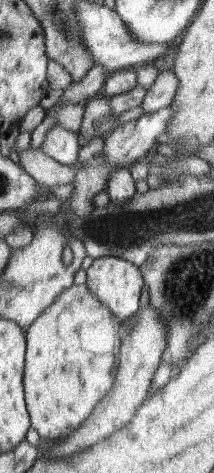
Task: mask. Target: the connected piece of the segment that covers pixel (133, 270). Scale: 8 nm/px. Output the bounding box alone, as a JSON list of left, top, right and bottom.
[85,257,144,320]

